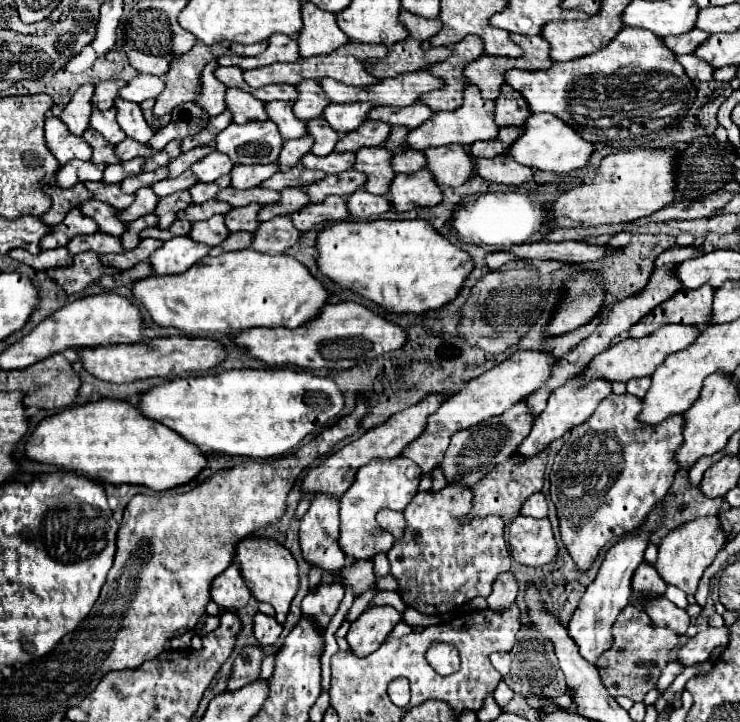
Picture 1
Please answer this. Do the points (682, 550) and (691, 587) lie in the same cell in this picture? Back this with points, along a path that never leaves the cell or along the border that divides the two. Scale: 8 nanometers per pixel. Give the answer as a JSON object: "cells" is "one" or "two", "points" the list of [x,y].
{"cells":"one","points":[[689,574]]}

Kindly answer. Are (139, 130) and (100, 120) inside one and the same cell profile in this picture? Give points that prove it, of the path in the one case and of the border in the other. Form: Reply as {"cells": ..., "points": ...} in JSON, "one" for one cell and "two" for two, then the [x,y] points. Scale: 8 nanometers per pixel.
{"cells":"two","points":[[114,108],[116,109],[117,123],[119,124],[119,127],[125,132],[125,135],[127,135],[127,137]]}

